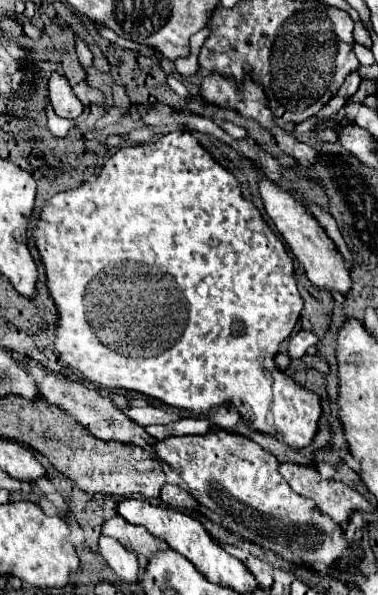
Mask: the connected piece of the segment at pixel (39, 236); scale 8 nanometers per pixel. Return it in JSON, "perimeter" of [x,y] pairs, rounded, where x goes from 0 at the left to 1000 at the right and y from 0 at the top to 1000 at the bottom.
{"perimeter":[[[495,215],[474,218],[484,222],[463,218],[452,225],[426,229],[410,239],[384,239],[310,252],[288,269],[278,269],[257,303],[225,306],[198,319],[156,323],[114,346],[103,370],[87,383],[87,407],[108,427],[108,440],[124,461],[130,497],[140,501],[151,521],[146,585],[156,592],[156,602],[161,608],[172,608],[177,618],[209,622],[230,639],[251,645],[283,652],[357,655],[389,669],[410,669],[468,689],[548,696],[563,686],[606,682],[627,689],[632,699],[669,723],[717,729],[765,753],[812,753],[823,750],[839,729],[849,703],[849,666],[786,645],[770,632],[749,629],[722,608],[743,575],[770,565],[802,521],[802,501],[775,467],[775,434],[765,430],[749,403],[733,400],[733,393],[706,380],[685,350],[643,333],[638,309],[627,306],[627,299],[548,255]]]}

